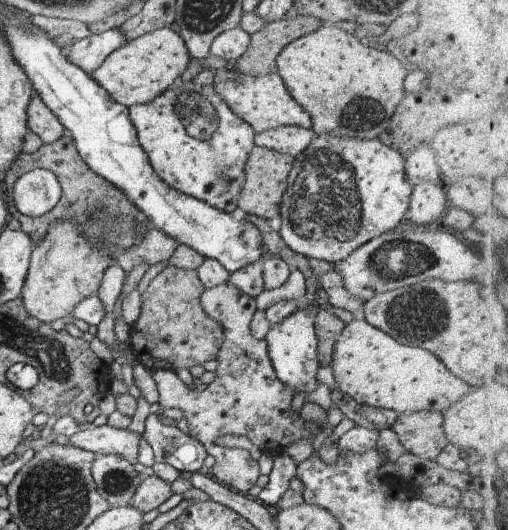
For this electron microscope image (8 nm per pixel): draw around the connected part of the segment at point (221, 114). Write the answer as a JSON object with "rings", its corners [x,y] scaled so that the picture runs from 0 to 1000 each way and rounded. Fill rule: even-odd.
{"rings":[[[348,147],[323,177],[299,192],[260,198],[254,209],[280,279],[331,351],[445,400],[465,392],[502,249],[437,192],[419,162],[384,172],[374,153]]]}

